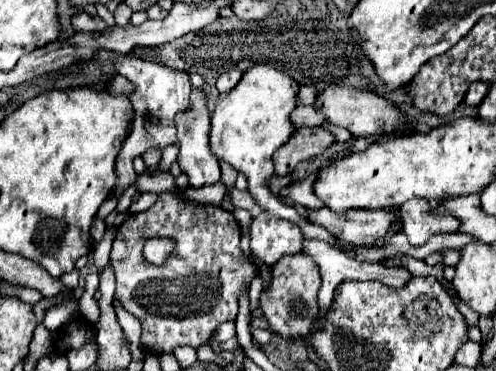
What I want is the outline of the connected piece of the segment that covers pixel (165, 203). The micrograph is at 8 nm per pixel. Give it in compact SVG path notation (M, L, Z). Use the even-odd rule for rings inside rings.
M175 188L173 192L161 192L157 202L139 214L131 214L117 230L113 250L111 250L111 266L115 266L117 290L115 296L121 300L125 310L135 314L141 322L143 334L141 344L145 348L155 350L157 354L171 352L175 346L191 346L199 348L205 344L221 322L235 320L239 312L239 294L243 288L251 284L257 276L257 268L249 258L241 252L241 228L235 216L221 206L211 204L195 204L185 198L187 188ZM147 238L169 238L175 242L173 252L161 266L153 266L143 258L143 244Z

